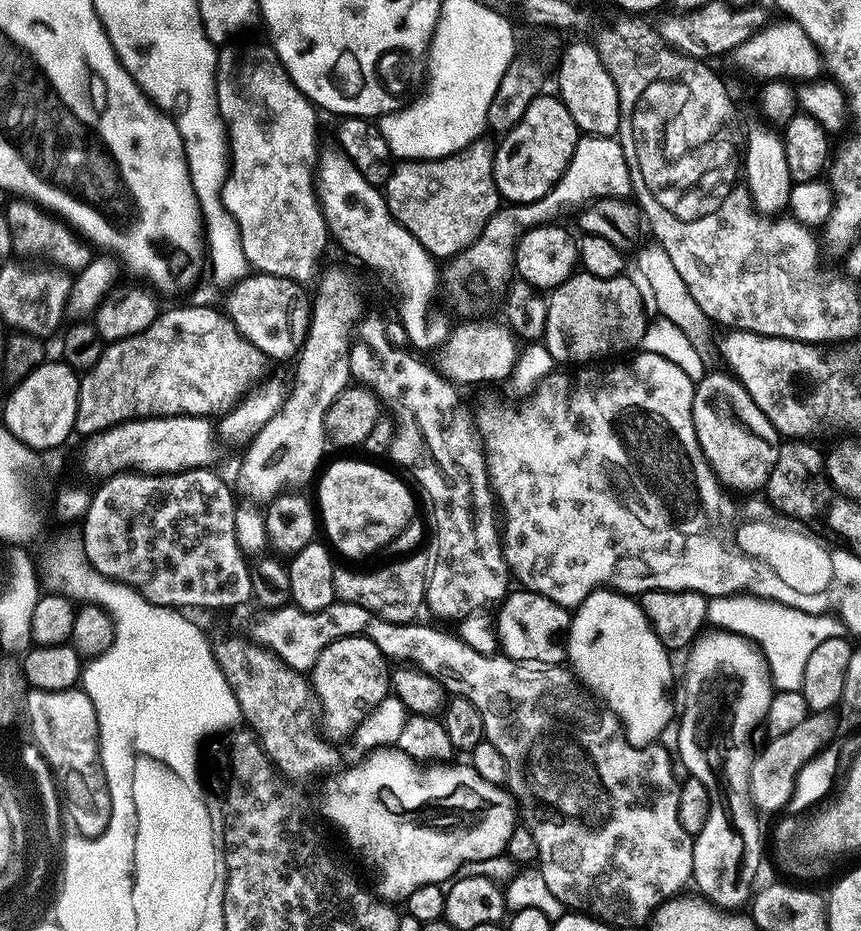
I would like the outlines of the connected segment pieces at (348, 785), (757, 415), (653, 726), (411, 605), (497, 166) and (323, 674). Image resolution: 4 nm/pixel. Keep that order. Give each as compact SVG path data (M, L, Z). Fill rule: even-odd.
M388 746L365 756L368 757L348 769L329 790L323 815L328 815L344 831L349 846L361 852L366 863L372 864L377 876L374 888L381 900L407 901L418 886L443 885L465 866L489 862L507 853L510 834L518 827L516 804L510 793L500 793L501 785L486 782L486 778L479 776L471 763L436 762L425 766Z
M721 370L721 372L709 371L701 380L695 381L696 389L694 390L694 406L692 407L692 413L694 414L694 430L698 434L698 442L702 446L704 451L704 457L708 460L708 465L712 468L712 473L720 479L721 484L725 489L733 490L737 488L738 491L744 492L740 494L752 494L755 490L763 489L764 483L768 480L770 470L774 470L774 462L778 462L778 454L780 453L780 445L782 443L782 437L772 423L766 418L766 414L762 414L762 410L758 410L758 406L754 406L754 398L750 398L750 394L746 394L746 390L742 387L739 380L735 376L729 374L727 371Z
M608 586L597 588L596 591L590 593L588 597L580 603L579 608L572 612L572 625L569 626L566 637L567 663L570 665L571 671L575 673L580 682L584 684L591 693L596 695L597 692L597 694L608 703L609 710L607 709L607 711L611 713L615 719L620 721L624 729L625 738L630 742L630 746L634 746L635 748L644 748L648 744L657 743L658 738L667 730L668 723L672 720L672 660L668 656L671 656L669 649L665 648L663 642L656 637L654 630L650 626L650 622L646 618L646 614L631 595L615 591Z
M416 552L389 559L389 564L372 568L369 572L355 572L352 568L337 566L334 570L334 590L337 600L362 606L386 622L411 624L426 604L430 558L427 553Z
M536 95L530 106L526 106L526 114L522 114L518 126L505 133L500 148L498 144L495 149L492 157L494 182L508 204L529 204L547 194L558 178L562 178L581 138L574 118L570 118L570 110L566 110L559 95L551 95Z
M347 636L332 642L318 658L310 673L310 687L315 699L324 707L322 724L327 737L341 742L353 735L356 728L373 708L390 694L390 661L365 636ZM328 727L328 732L327 728Z

